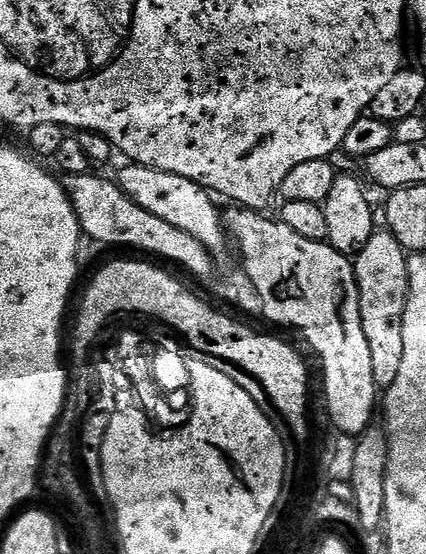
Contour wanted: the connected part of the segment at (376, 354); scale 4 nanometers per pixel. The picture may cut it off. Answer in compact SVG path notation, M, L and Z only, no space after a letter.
M380 229L369 237L364 248L356 252L354 266L361 305L362 328L367 344L370 345L370 366L374 369L374 381L377 388L387 389L390 385L394 385L398 377L398 369L402 369L402 325L408 300L408 255L404 246L394 236L387 230Z

